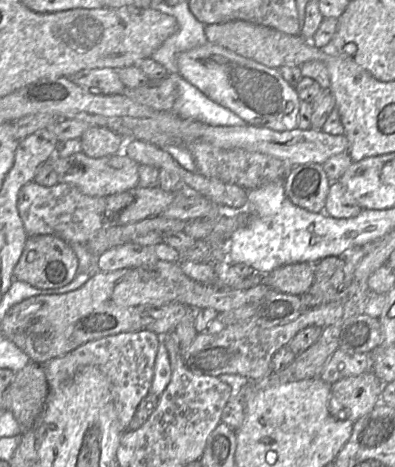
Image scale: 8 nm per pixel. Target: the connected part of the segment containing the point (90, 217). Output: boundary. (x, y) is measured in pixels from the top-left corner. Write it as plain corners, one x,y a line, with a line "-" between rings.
32,181
18,196
19,216
28,237
52,235
70,244
86,245
104,227
105,204
106,198
88,196
67,183
44,187

